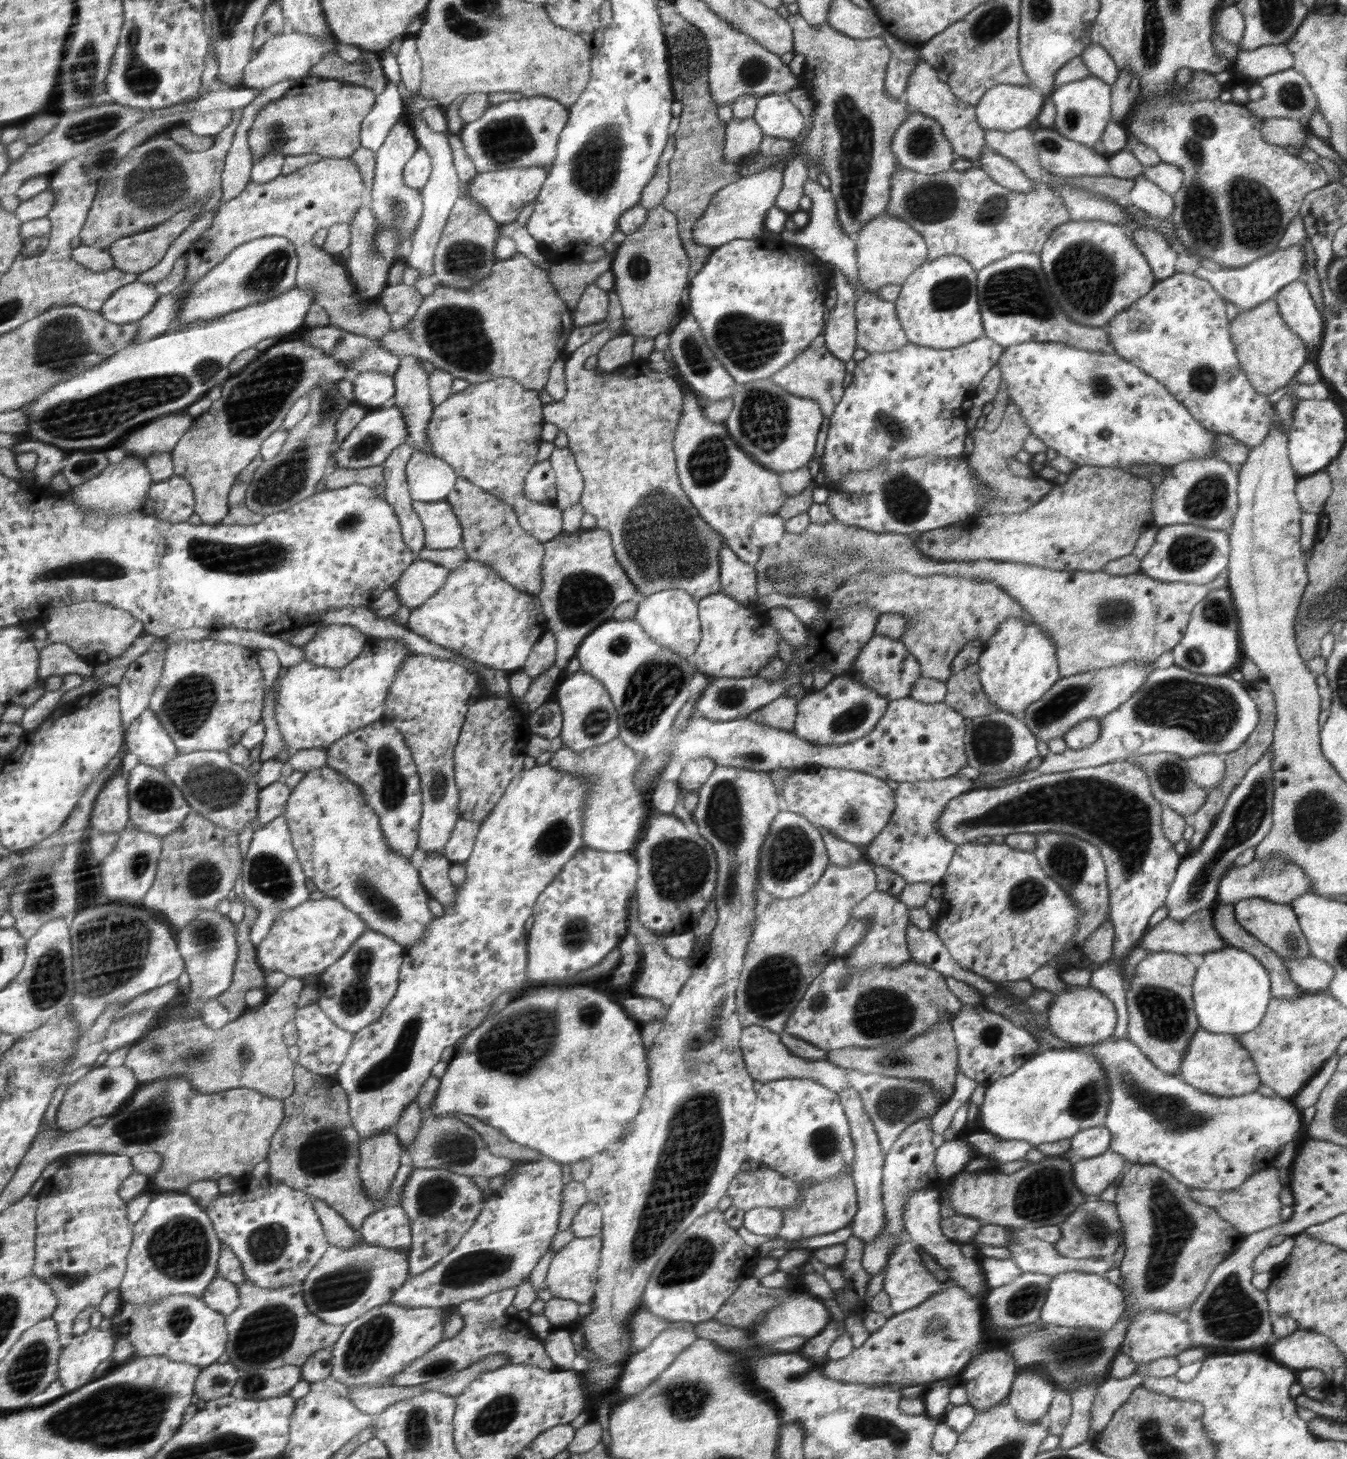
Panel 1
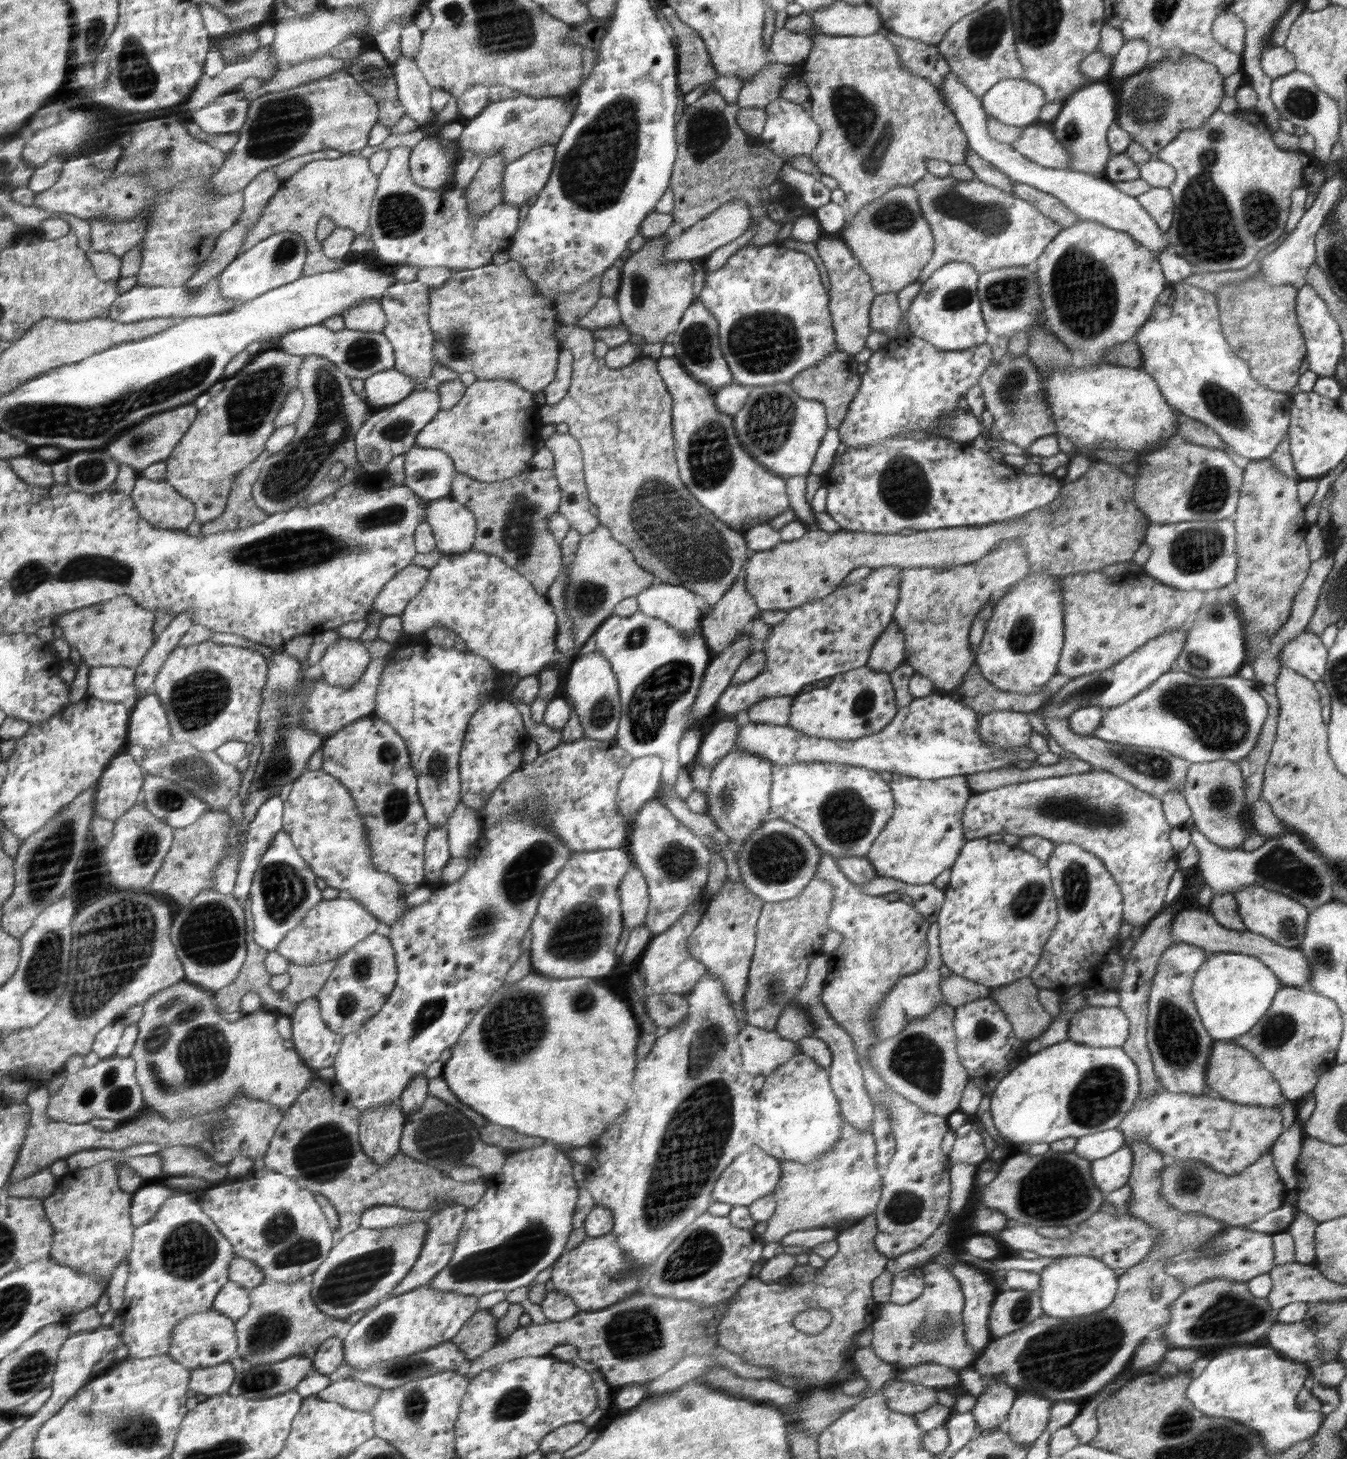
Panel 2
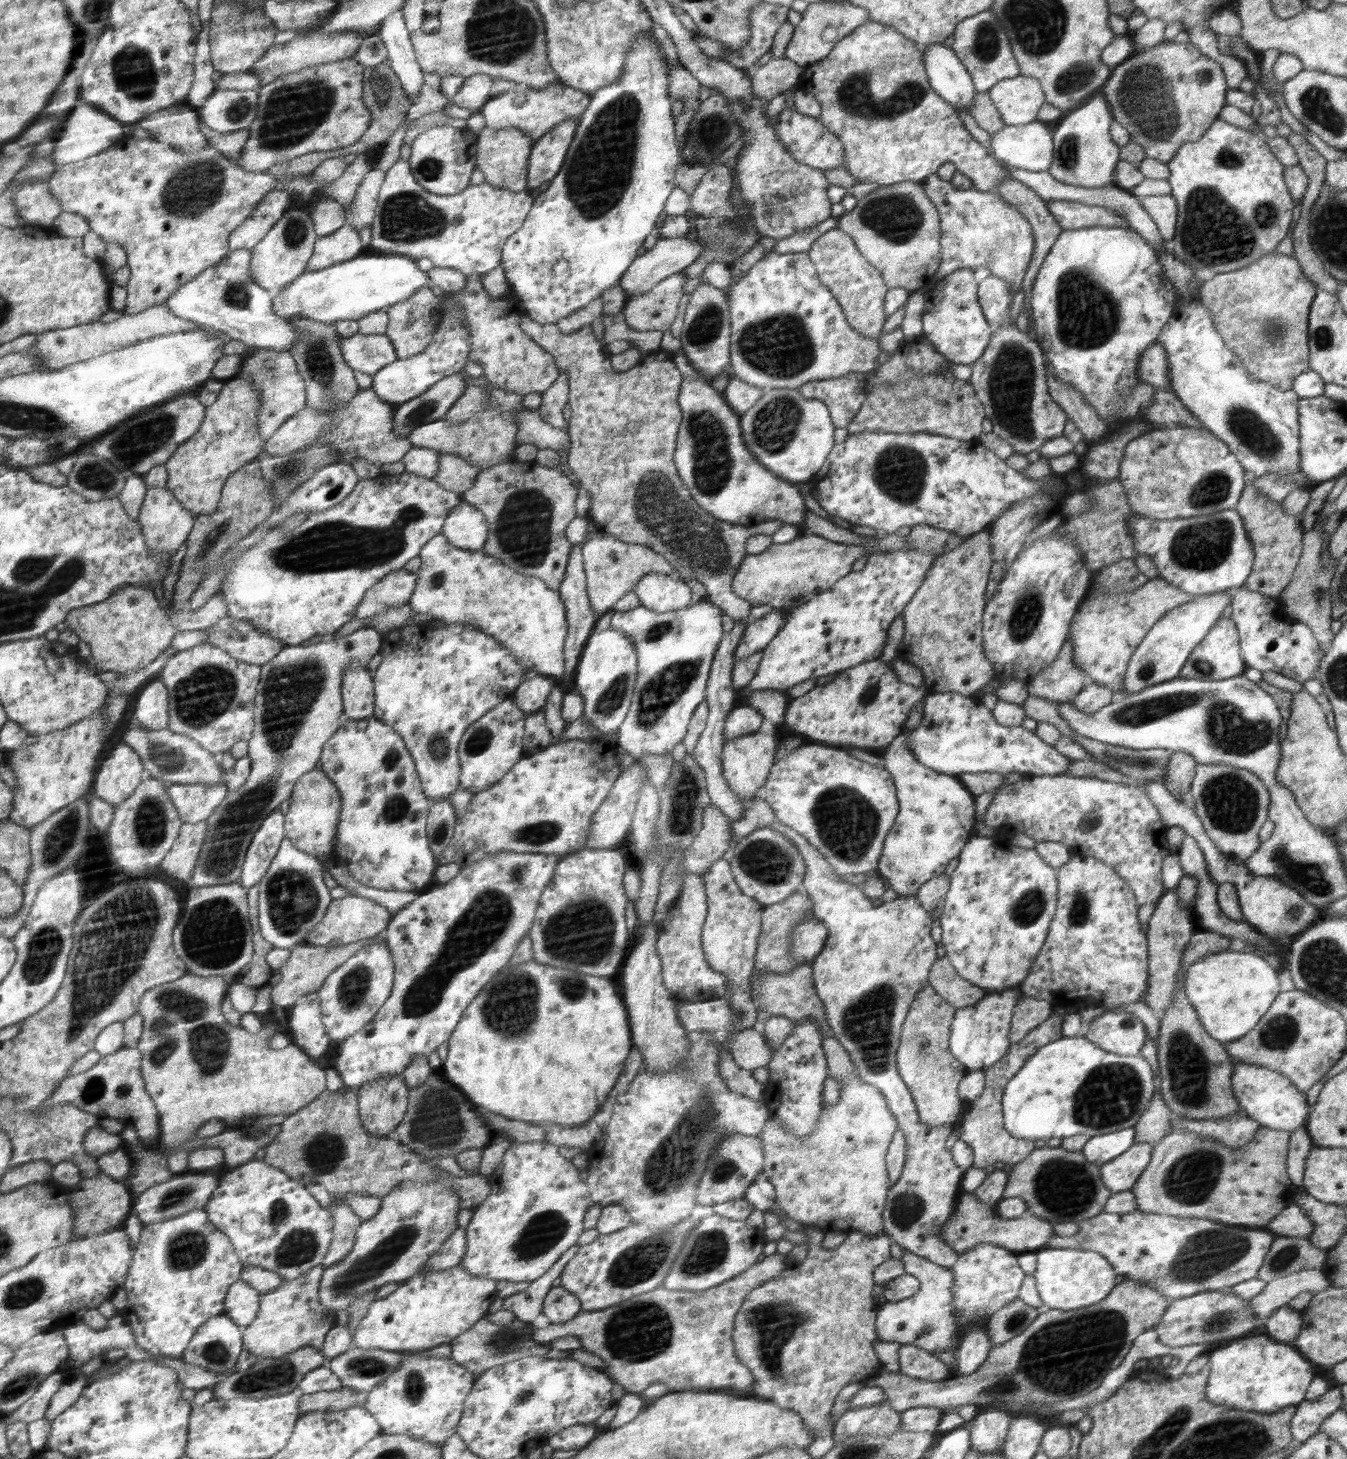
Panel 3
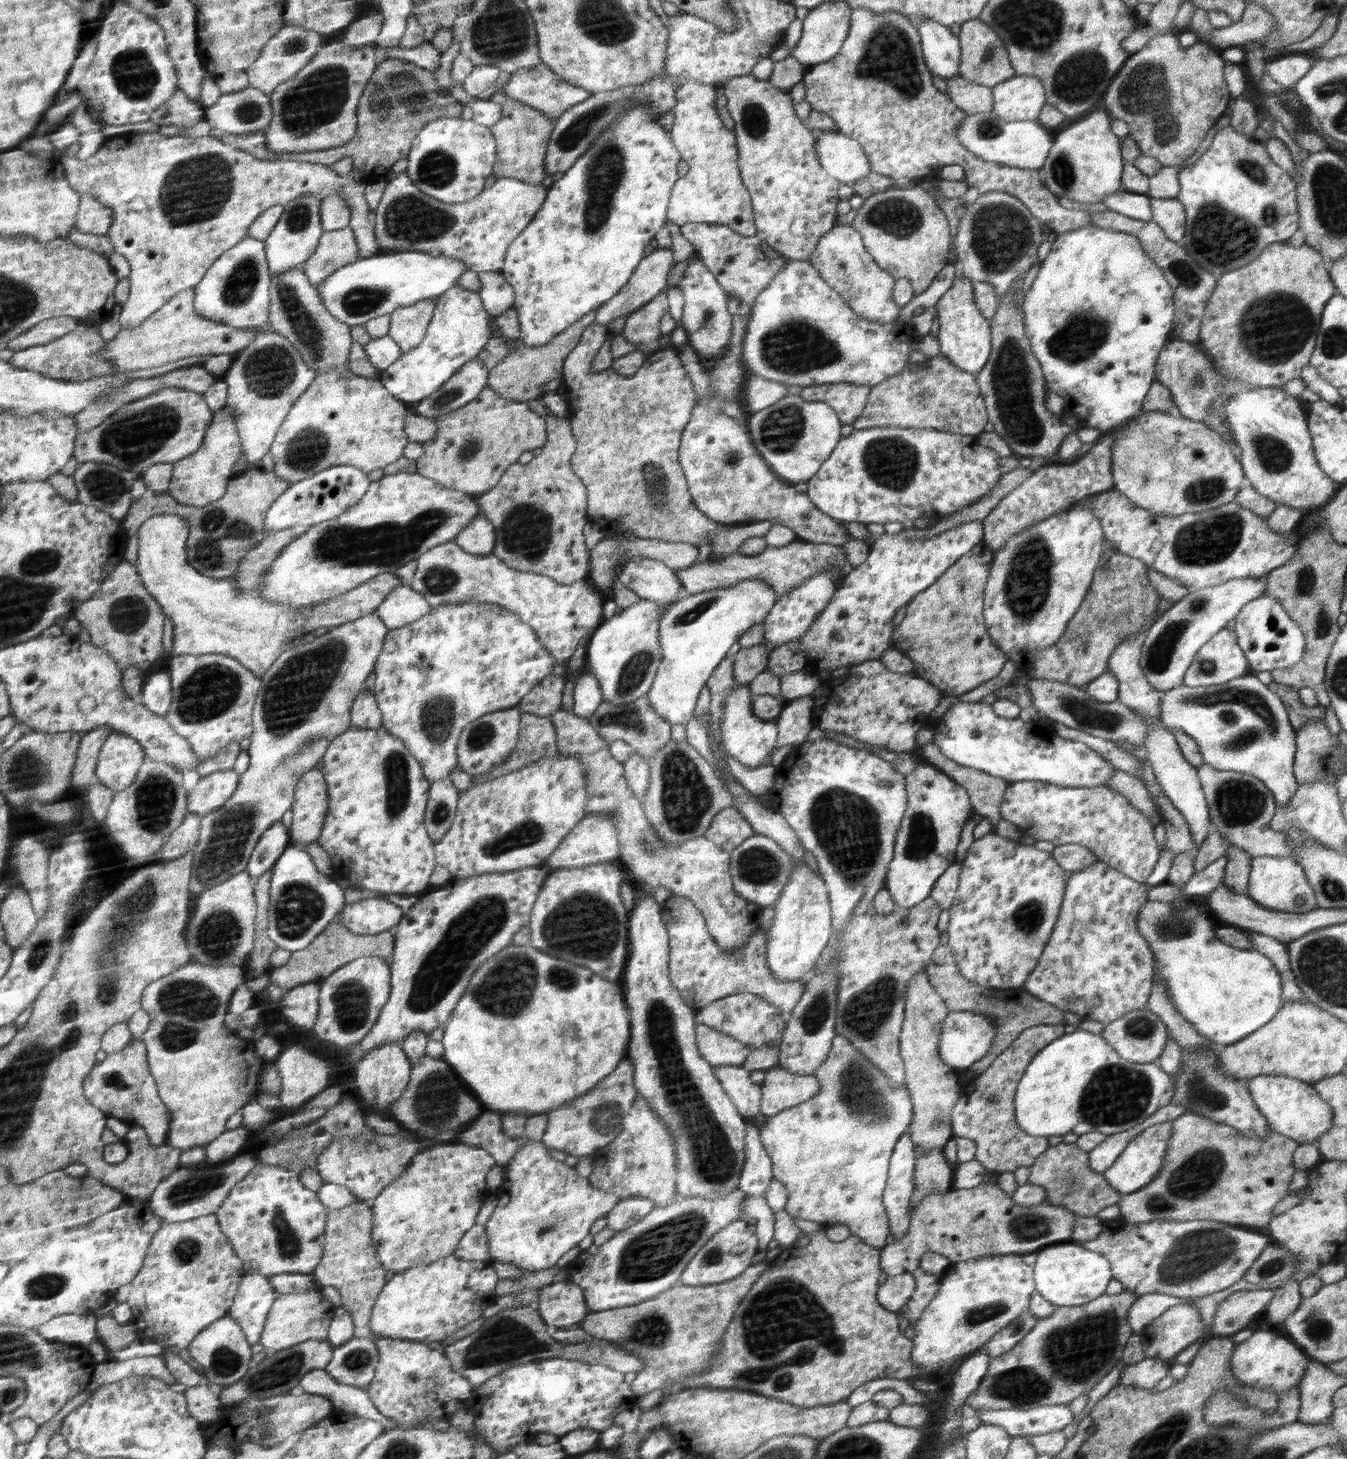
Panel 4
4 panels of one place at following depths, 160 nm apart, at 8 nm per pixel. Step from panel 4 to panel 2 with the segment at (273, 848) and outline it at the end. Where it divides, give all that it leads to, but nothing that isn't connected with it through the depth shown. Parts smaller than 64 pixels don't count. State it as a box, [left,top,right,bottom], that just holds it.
[234,795,284,905]

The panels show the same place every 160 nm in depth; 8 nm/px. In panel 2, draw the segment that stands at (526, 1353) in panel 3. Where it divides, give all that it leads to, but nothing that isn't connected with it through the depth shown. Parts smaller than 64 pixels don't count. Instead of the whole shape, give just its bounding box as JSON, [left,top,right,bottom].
[451,1311,499,1361]

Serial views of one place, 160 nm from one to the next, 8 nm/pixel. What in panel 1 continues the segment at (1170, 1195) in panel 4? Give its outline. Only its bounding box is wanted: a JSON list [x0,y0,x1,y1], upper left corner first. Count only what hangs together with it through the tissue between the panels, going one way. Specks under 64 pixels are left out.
[1188,1166,1284,1236]

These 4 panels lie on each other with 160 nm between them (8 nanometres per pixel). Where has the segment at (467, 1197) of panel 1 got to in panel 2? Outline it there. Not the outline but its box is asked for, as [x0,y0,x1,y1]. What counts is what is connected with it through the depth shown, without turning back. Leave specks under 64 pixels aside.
[390,1204,468,1297]

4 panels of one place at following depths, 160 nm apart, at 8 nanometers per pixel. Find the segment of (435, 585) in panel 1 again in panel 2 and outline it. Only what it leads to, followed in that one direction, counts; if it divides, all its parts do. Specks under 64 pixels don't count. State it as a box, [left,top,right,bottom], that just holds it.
[371,565,430,616]

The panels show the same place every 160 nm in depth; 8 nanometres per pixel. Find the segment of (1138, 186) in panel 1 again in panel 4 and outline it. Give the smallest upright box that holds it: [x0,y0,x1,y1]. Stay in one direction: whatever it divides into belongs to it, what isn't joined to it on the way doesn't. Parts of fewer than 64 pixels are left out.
[1149,197,1186,242]

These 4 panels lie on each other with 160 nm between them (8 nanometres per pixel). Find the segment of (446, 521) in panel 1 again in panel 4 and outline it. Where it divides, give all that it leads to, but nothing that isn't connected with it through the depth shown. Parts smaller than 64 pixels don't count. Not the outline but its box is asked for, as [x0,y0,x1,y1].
[453,513,497,555]

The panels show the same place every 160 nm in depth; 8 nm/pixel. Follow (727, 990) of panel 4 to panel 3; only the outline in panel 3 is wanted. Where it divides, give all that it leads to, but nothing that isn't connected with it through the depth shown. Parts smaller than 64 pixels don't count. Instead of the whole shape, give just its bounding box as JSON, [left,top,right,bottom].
[656,874,833,1036]

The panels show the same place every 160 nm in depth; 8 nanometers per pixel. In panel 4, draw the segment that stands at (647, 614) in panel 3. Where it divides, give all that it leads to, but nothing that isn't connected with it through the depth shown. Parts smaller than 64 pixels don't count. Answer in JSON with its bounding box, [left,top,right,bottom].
[646,580,778,725]

